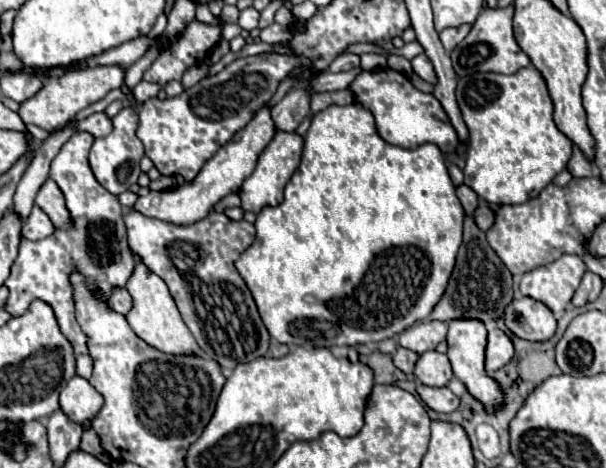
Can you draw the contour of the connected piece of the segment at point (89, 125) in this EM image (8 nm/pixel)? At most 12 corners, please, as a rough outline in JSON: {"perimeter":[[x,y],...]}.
{"perimeter":[[103,111],[77,123],[93,137],[109,135],[113,123]]}

